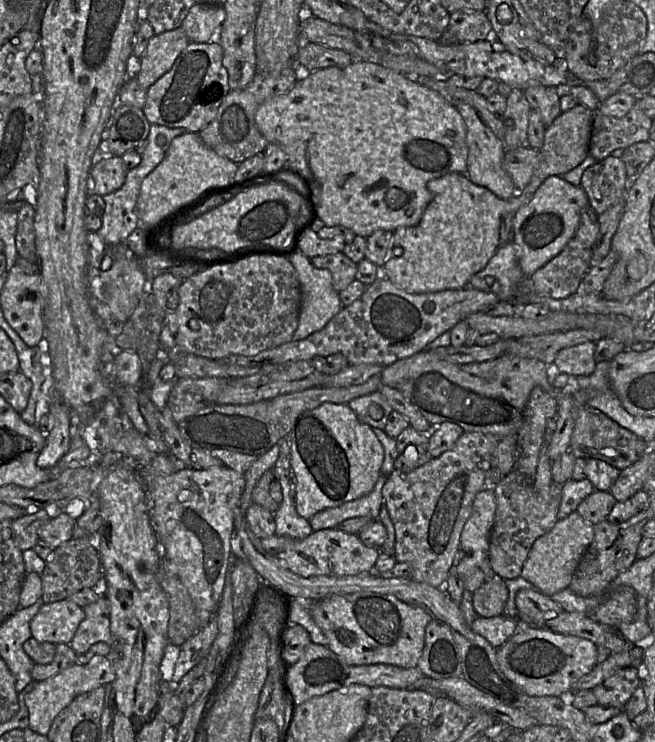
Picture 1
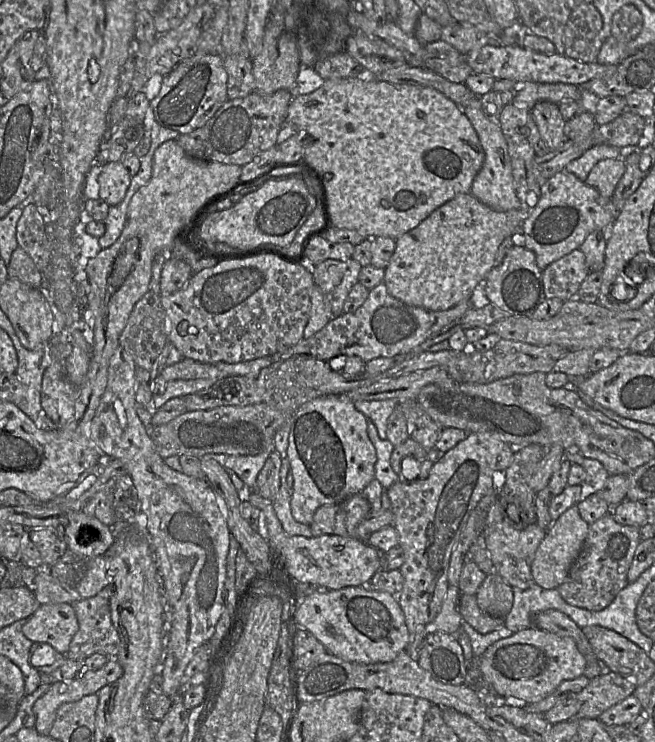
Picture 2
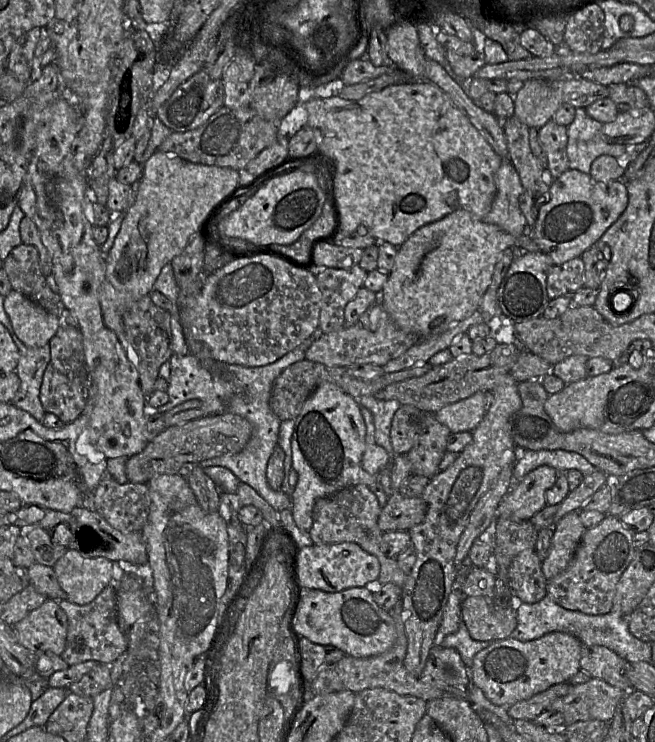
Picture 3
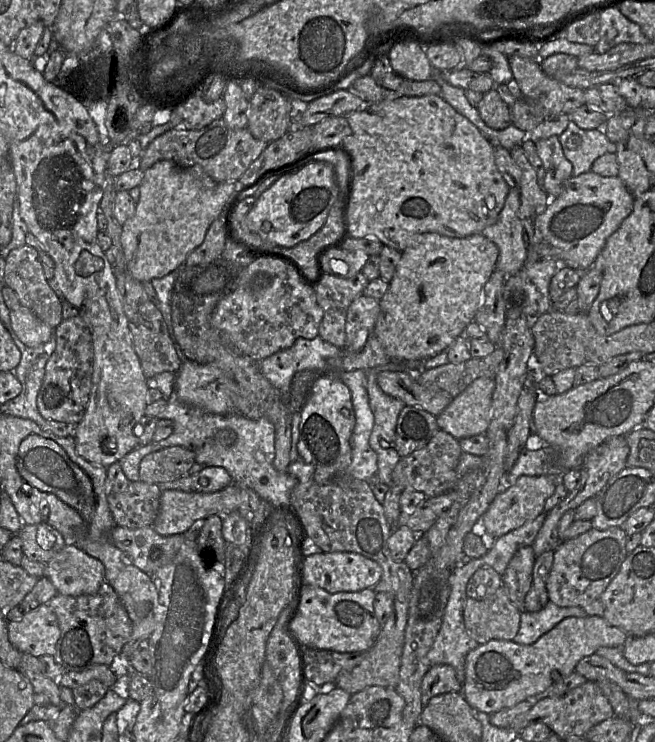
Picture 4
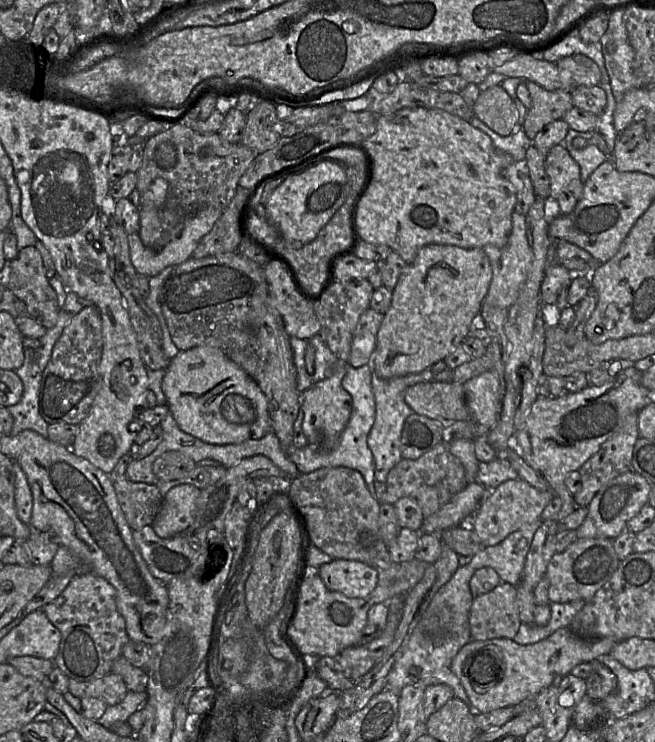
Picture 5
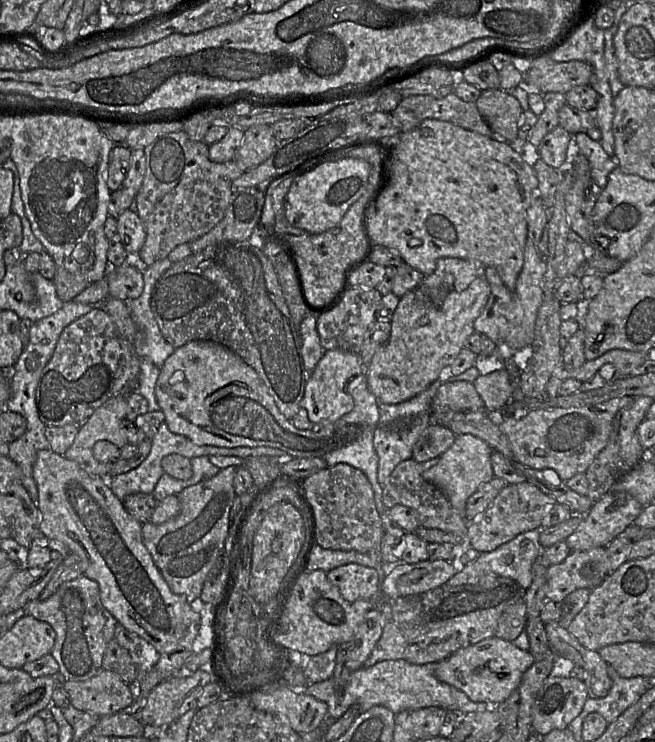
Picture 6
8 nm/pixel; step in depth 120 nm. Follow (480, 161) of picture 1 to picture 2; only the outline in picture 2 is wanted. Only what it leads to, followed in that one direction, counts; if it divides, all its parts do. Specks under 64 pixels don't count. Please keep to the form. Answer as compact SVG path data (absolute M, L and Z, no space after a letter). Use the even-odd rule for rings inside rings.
M481 96L474 97L470 104L463 109L463 113L475 129L485 153L483 165L473 180L470 193L481 203L495 211L505 212L520 208L521 202L516 195L514 187L507 143L500 125L496 120L491 120L484 112Z

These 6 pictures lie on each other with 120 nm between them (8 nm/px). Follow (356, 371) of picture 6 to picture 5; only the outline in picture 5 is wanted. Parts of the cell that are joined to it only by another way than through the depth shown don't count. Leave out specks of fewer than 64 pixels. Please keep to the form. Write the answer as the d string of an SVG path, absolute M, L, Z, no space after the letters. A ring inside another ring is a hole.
M337 360L331 377L314 383L301 392L301 407L304 412L302 430L312 449L332 451L339 443L340 436L345 429L352 411L352 397L343 388L342 379L346 374L347 361Z

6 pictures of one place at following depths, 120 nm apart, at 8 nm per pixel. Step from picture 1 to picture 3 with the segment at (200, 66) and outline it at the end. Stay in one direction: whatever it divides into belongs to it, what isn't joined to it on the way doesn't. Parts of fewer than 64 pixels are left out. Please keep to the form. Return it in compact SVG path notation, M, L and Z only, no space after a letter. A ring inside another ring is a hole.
M200 70L183 82L157 109L156 116L173 132L186 132L204 124L211 115L224 106L222 79L212 80L205 70Z

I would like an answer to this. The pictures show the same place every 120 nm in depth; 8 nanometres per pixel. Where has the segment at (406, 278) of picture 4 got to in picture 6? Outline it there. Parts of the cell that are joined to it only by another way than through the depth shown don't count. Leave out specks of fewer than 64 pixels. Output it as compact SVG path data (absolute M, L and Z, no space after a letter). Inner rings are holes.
M442 257L442 258L438 259L437 264L436 264L436 268L435 268L435 270L432 274L425 276L424 279L422 280L422 282L416 288L407 292L402 297L399 297L400 299L399 299L398 306L397 306L392 318L391 318L391 331L390 331L389 338L388 338L388 340L385 344L381 345L376 350L376 352L374 353L370 363L366 366L366 377L367 377L368 388L374 394L376 399L378 400L378 408L379 408L379 403L397 404L397 403L406 401L406 400L418 395L422 391L426 390L436 379L438 379L439 374L442 371L442 369L445 368L446 366L448 366L449 364L451 364L455 360L455 358L458 356L458 354L460 353L462 348L464 348L464 345L465 345L465 342L466 342L467 338L475 332L474 322L479 317L479 315L483 311L485 305L487 304L488 299L490 297L490 293L491 293L491 288L490 288L489 282L487 280L487 277L486 277L486 272L485 272L485 267L484 266L479 265L478 263L473 262L471 260L465 260L465 259L454 258L454 257Z

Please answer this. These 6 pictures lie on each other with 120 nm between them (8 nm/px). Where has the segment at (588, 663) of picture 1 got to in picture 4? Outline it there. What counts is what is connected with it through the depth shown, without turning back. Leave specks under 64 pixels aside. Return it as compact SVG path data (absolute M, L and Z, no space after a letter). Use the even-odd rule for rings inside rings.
M585 616L563 619L530 645L512 640L490 640L467 654L462 694L472 708L487 714L524 700L538 699L553 685L553 672L568 676L582 658L601 647L624 645L627 638L627 633L610 625L603 617Z

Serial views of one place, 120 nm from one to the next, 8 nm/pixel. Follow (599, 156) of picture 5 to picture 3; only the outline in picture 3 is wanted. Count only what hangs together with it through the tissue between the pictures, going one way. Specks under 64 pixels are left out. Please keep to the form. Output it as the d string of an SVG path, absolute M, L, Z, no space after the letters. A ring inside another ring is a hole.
M576 108L574 120L567 126L569 169L588 174L593 161L600 155L613 156L628 165L638 154L634 147L606 142L602 126L603 123L588 116L585 108Z

